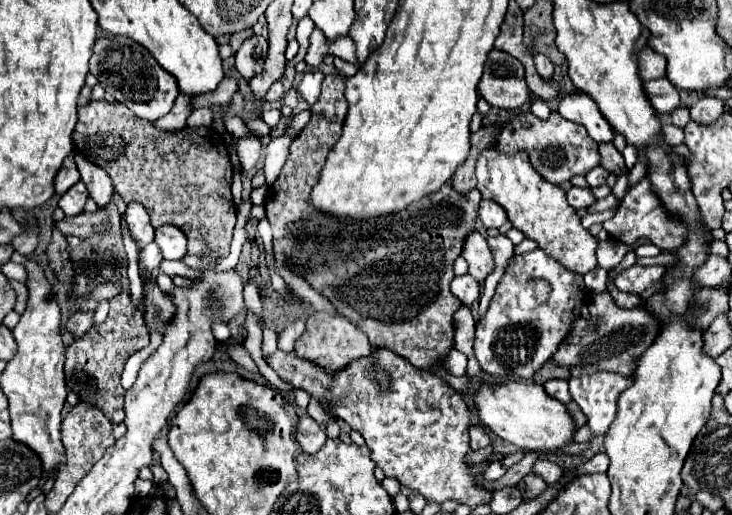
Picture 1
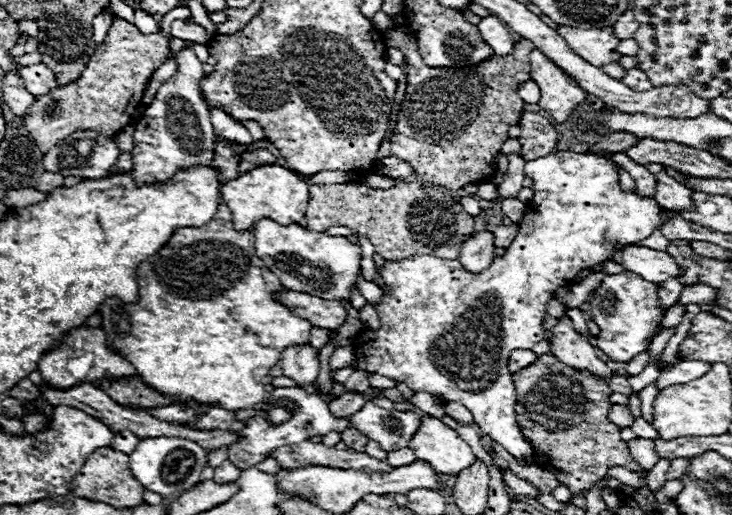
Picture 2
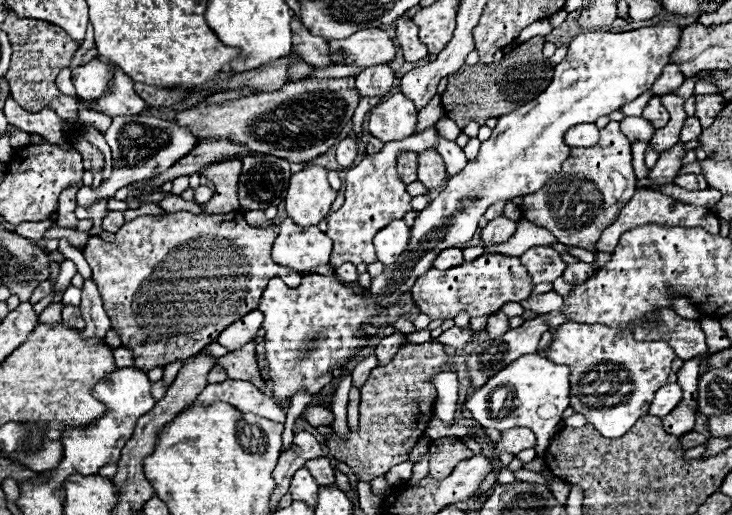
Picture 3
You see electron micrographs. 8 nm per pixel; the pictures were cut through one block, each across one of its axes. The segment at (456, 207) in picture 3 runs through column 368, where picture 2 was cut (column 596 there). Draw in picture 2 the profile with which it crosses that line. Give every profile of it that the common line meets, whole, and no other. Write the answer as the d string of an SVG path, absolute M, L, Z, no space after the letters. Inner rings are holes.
M634 272L604 276L600 286L592 292L590 306L592 318L600 328L596 346L604 350L614 362L628 362L636 354L644 352L650 340L656 336L654 330L664 316L664 310L658 304L658 286L642 280Z

